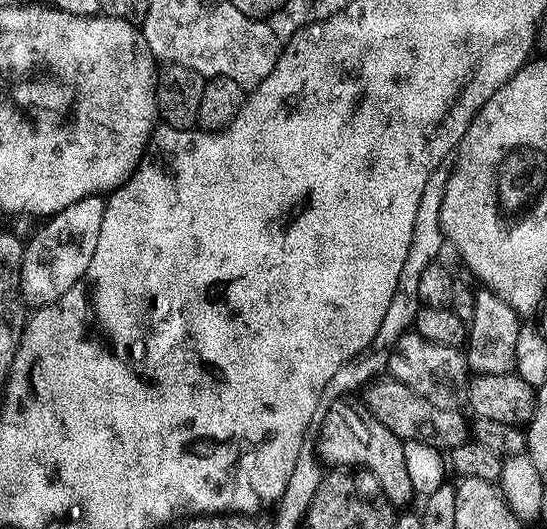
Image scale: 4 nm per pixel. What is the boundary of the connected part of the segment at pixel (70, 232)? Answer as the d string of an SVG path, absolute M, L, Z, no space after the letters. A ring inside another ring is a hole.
M104 195L79 198L79 202L71 202L67 210L59 210L44 221L45 224L25 244L25 253L21 263L21 299L30 309L36 310L48 304L59 304L63 294L71 290L85 276L87 266L91 266L91 258L95 258L95 250L99 246L99 230L105 217Z

